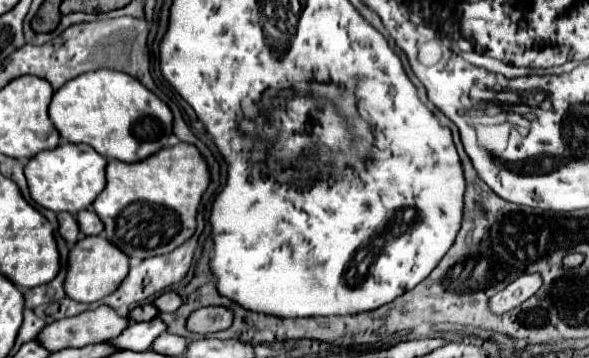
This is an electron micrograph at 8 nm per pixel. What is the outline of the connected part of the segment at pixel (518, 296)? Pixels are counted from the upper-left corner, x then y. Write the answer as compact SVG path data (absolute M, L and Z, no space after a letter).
M520 275L490 299L490 311L494 315L504 315L506 311L512 311L514 307L530 299L540 289L540 285L540 275Z

